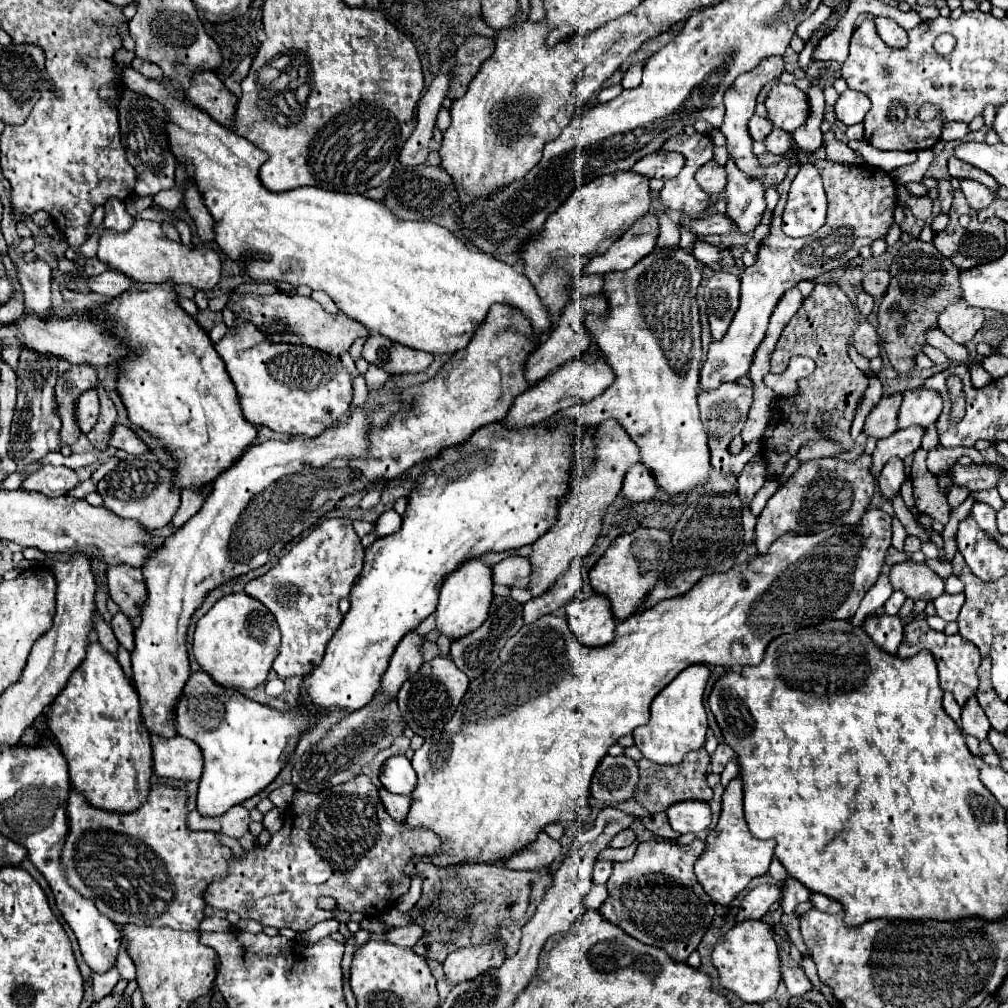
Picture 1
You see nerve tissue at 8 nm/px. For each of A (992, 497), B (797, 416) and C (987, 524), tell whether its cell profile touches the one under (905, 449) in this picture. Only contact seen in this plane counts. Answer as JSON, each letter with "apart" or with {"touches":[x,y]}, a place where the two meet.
{"A":"apart","B":"apart","C":"apart"}

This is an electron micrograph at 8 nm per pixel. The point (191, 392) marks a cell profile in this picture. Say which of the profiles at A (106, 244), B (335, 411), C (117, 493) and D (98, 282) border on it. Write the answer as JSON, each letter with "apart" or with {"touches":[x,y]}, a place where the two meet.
{"A":{"touches":[154,283]},"B":{"touches":[234,385]},"C":{"touches":[174,482]},"D":{"touches":[122,291]}}

